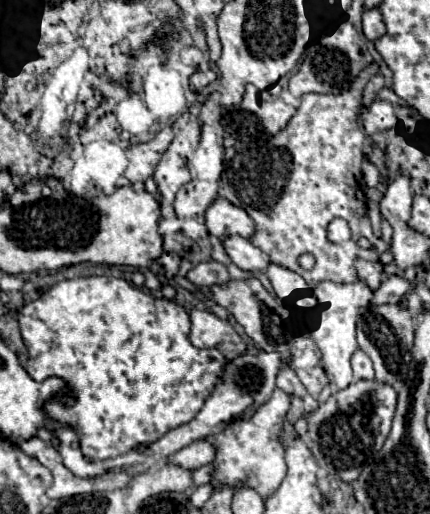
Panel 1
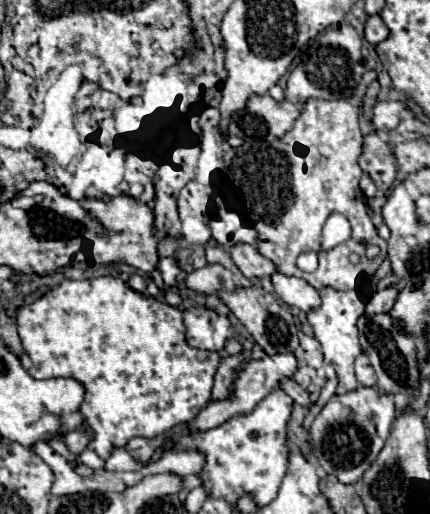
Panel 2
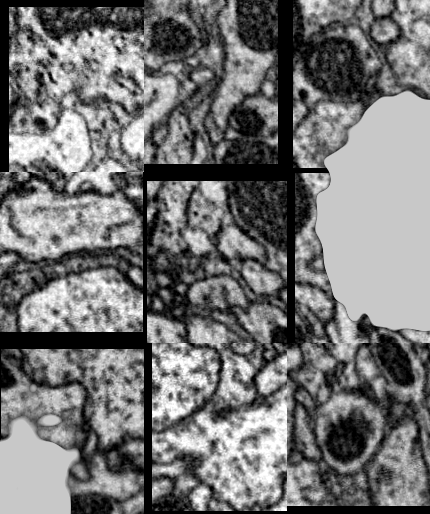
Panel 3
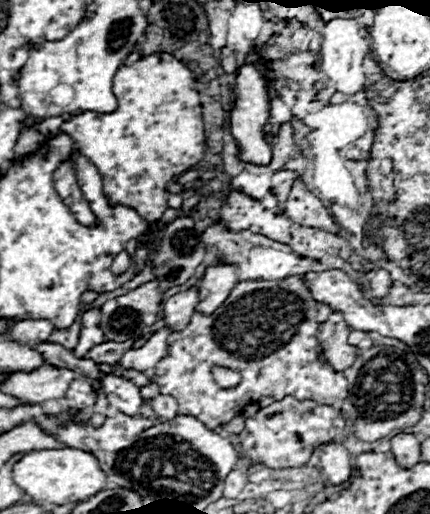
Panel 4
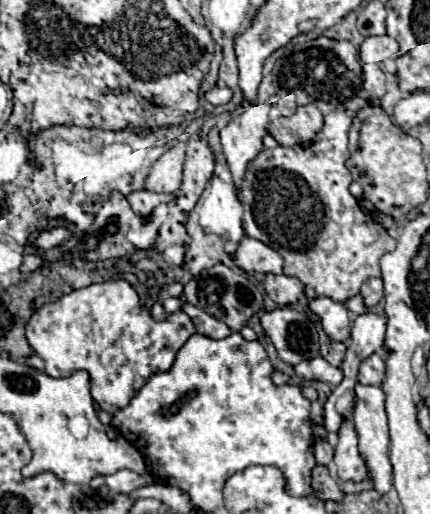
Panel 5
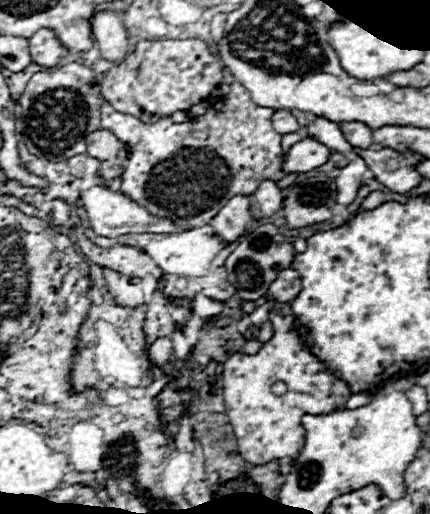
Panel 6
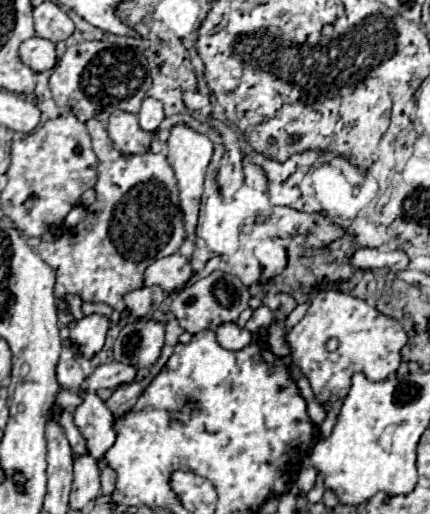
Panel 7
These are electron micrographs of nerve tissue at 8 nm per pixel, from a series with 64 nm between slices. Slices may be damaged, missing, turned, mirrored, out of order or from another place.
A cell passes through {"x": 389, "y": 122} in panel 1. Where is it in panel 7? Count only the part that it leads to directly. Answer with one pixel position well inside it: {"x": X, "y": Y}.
{"x": 4, "y": 108}

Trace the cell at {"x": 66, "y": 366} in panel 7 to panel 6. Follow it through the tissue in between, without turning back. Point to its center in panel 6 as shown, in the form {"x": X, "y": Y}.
{"x": 358, "y": 134}

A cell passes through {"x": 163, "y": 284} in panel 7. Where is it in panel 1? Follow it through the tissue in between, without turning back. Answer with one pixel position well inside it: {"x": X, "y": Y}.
{"x": 222, "y": 220}

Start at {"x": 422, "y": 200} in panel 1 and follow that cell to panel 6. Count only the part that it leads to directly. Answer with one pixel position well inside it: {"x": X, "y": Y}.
{"x": 218, "y": 26}

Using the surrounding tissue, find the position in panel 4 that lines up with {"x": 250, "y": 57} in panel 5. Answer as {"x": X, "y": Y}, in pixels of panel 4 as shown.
{"x": 411, "y": 324}

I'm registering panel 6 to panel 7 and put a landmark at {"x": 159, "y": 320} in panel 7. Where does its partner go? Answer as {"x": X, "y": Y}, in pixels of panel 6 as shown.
{"x": 287, "y": 215}

